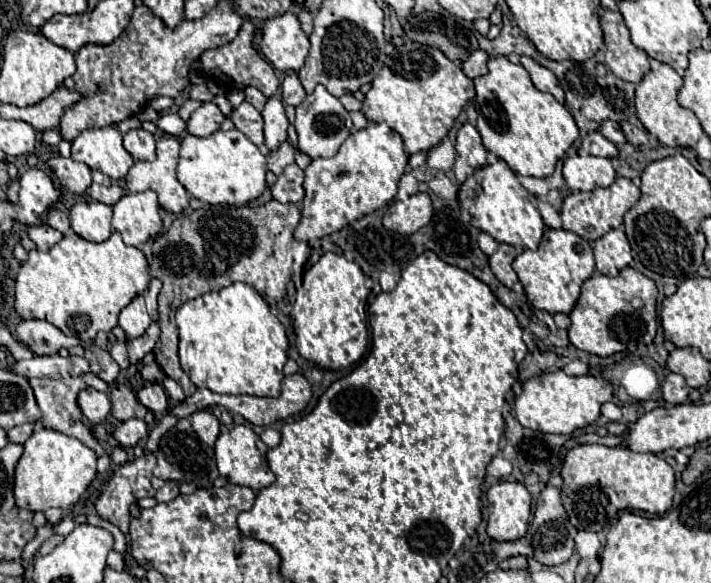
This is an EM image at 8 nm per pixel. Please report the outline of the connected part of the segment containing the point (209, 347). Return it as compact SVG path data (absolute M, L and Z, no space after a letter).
M233 282L219 292L203 294L185 302L175 314L178 328L178 354L181 368L197 388L209 388L217 394L257 394L277 398L281 394L283 366L287 362L287 335L285 326L271 314L267 302L259 292L243 282Z

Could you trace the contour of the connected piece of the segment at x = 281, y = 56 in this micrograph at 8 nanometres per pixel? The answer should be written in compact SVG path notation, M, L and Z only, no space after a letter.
M293 12L265 20L261 52L277 70L299 70L309 54L309 38Z

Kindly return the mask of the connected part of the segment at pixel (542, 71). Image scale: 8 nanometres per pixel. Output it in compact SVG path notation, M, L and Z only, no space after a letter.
M521 56L521 64L523 64L523 68L529 72L535 88L539 88L541 92L553 94L561 104L565 102L565 92L563 92L563 88L561 88L561 84L559 84L557 76L555 76L551 70L547 70L545 66L537 64L533 58L527 58L527 56Z

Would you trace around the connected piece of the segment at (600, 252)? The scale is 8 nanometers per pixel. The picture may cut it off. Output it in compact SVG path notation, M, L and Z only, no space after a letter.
M613 228L605 236L597 238L593 242L593 254L597 270L607 276L617 276L617 272L633 260L627 236L619 228Z

